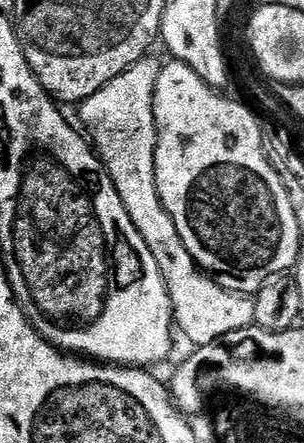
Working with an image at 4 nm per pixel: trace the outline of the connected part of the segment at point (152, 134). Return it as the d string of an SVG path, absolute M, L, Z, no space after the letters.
M145 57L132 66L126 73L114 77L98 93L79 104L80 119L84 122L83 130L90 136L91 142L98 148L100 162L108 171L108 176L118 189L118 197L122 197L122 205L126 205L126 213L130 213L130 221L142 233L150 253L154 253L154 261L158 261L158 269L166 281L168 296L172 302L172 313L175 326L192 342L201 347L210 345L210 341L218 341L218 337L226 337L226 333L234 333L234 329L253 326L254 302L247 295L239 295L233 291L222 289L211 275L205 273L190 257L186 245L182 245L182 237L178 237L178 229L160 204L160 194L156 184L156 122L154 121L154 89L158 85L158 73L161 60Z

